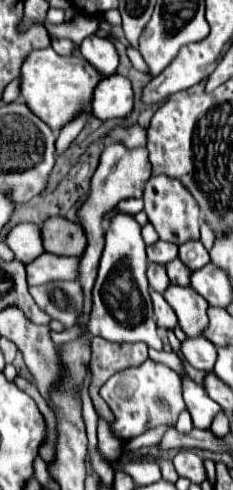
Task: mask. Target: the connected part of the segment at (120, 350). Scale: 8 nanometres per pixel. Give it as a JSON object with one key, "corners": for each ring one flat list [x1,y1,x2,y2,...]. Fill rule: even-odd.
{"corners":[[103,337,91,339,91,385,89,385,89,397,95,405,95,411,105,421,115,420,109,406,99,397,99,387,117,371,123,371,127,367,137,367,147,359,147,345,111,345,109,341,103,341]]}

